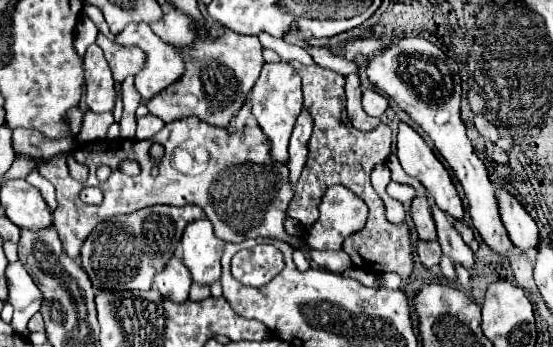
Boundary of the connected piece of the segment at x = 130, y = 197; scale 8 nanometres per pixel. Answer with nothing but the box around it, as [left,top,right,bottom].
[37,117,351,273]

